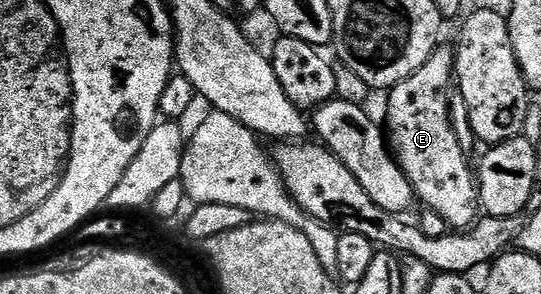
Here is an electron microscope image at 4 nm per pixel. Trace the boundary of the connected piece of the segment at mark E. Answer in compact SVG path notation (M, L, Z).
M440 46L427 59L425 66L409 78L405 78L396 88L390 89L387 100L387 124L385 123L385 140L390 147L396 163L409 178L413 186L418 203L423 208L433 210L441 214L441 218L447 223L448 229L466 230L474 225L481 212L479 203L479 186L476 173L467 165L469 156L461 152L460 143L454 133L448 108L448 93L453 84L455 74L455 48Z

